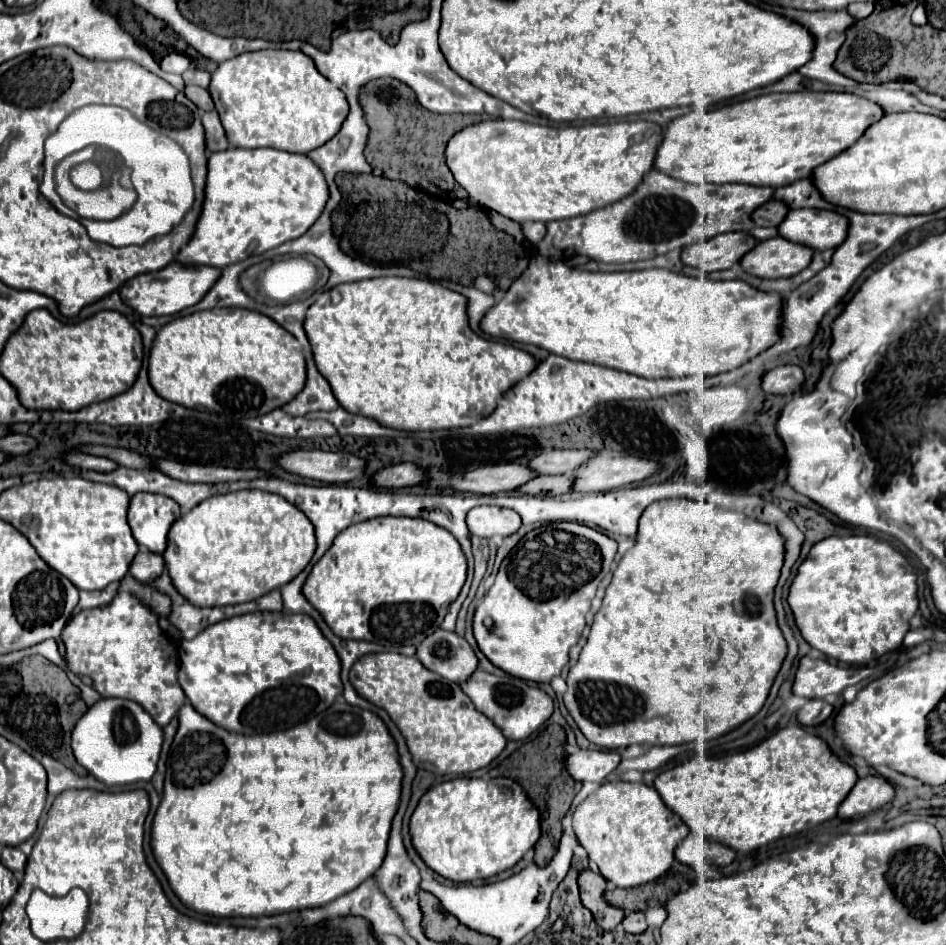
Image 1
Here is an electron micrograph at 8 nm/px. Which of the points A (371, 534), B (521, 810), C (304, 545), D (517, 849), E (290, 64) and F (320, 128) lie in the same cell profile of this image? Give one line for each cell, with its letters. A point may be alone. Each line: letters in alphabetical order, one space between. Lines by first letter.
A
B D
C
E F

